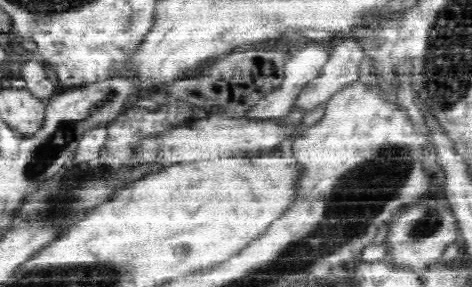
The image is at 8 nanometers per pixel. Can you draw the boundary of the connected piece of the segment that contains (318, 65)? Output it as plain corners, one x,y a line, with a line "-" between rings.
305,44
300,51
287,59
283,83
260,99
242,117
256,122
267,122
283,118
299,97
302,89
319,77
329,55
320,44

